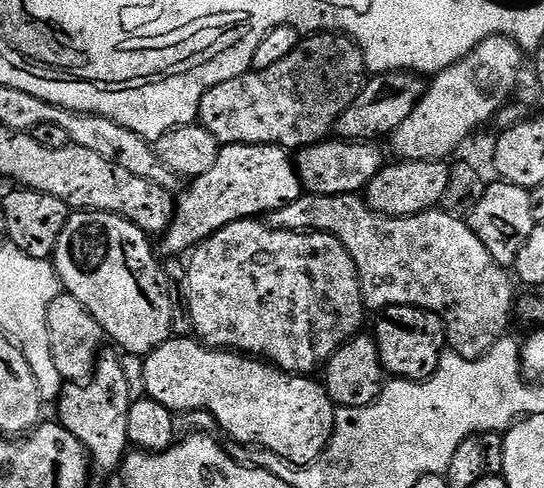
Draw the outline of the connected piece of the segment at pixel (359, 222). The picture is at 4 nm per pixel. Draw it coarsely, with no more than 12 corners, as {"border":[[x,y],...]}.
{"border":[[303,195],[274,229],[330,233],[367,310],[411,305],[447,346],[507,336],[511,274],[461,216],[385,217],[361,196]]}

